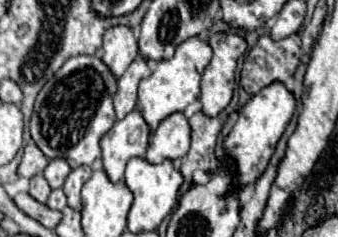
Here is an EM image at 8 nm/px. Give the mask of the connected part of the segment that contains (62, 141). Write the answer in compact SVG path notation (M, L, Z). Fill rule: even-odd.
M77 55L67 59L67 63L63 63L63 67L43 85L35 99L35 111L31 115L33 141L49 159L63 157L73 169L93 165L93 161L101 159L101 137L115 123L115 91L117 79L99 57Z

